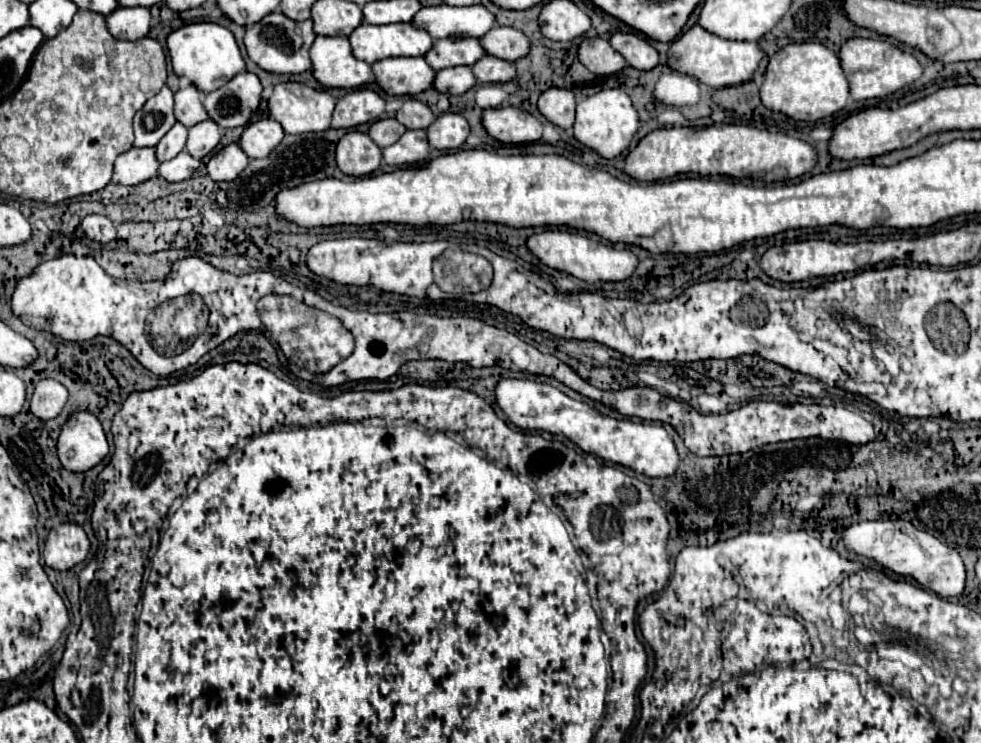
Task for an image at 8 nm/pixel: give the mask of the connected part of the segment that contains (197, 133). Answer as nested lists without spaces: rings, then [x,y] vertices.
[[[210,120],[198,122],[188,132],[186,150],[190,152],[190,156],[202,160],[206,154],[210,154],[218,146],[220,136],[222,136],[222,132],[220,132],[220,126],[216,122],[210,122]]]

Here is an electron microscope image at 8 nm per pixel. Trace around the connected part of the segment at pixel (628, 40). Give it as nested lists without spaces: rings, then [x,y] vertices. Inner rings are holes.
[[[616,32],[608,42],[636,70],[652,70],[658,64],[658,52],[638,34]]]

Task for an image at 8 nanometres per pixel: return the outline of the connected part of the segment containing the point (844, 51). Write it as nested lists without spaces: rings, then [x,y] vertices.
[[[850,38],[848,42],[844,42],[840,46],[838,58],[840,58],[840,66],[850,82],[852,100],[868,100],[868,98],[888,96],[888,94],[900,90],[902,86],[912,84],[922,74],[922,66],[918,64],[918,60],[912,54],[902,52],[894,44],[882,42],[882,40]]]

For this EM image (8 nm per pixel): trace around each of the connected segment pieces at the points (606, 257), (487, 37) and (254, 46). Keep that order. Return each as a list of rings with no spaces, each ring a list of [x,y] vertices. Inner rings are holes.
[[[548,230],[548,232],[542,232],[542,234],[534,234],[534,236],[528,238],[528,248],[546,266],[556,268],[560,272],[568,272],[568,274],[572,274],[580,280],[586,280],[586,282],[626,280],[626,278],[632,276],[632,272],[638,266],[638,258],[630,250],[616,250],[616,248],[606,246],[602,242],[594,242],[594,240],[590,240],[582,234],[564,232],[564,230]]]
[[[494,26],[480,38],[480,46],[484,48],[488,56],[496,56],[500,60],[514,62],[528,54],[530,40],[516,28]]]
[[[272,12],[260,22],[246,28],[244,34],[244,46],[252,62],[256,62],[262,70],[274,72],[274,74],[300,74],[312,68],[308,50],[314,42],[316,34],[312,30],[312,20],[306,22],[294,22],[286,18],[282,12]]]

